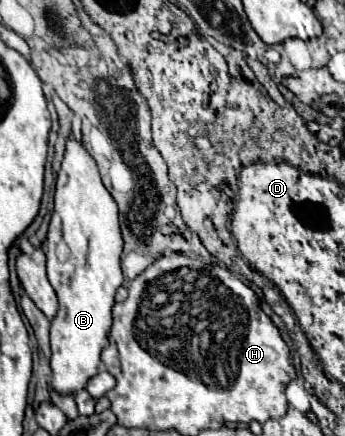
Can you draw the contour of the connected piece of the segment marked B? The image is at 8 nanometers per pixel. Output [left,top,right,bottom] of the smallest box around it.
[43,134,123,396]

